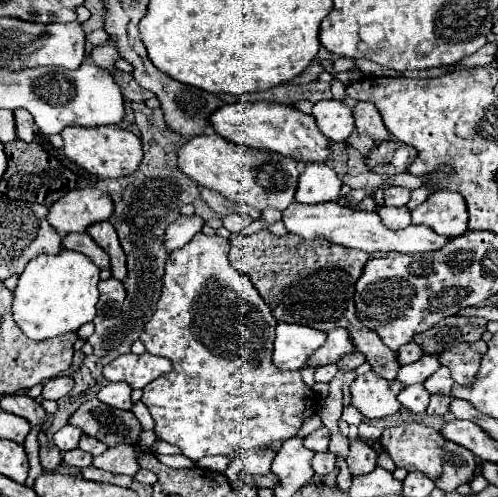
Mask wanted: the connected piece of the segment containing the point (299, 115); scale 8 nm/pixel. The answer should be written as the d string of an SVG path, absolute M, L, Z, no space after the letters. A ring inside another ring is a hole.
M242 102L226 104L218 108L212 116L214 130L236 144L250 146L250 148L264 148L282 156L288 156L300 164L306 162L326 162L326 158L332 154L330 140L320 132L320 128L314 122L314 116L304 114L292 106L284 104L272 104L272 102Z

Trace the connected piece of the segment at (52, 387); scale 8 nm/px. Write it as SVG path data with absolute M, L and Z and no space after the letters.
M56 376L52 380L48 380L44 384L44 390L42 390L42 396L46 400L60 400L62 396L66 396L70 390L74 388L74 380L70 376Z

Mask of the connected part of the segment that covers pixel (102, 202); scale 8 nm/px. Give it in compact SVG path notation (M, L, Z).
M82 188L70 190L56 200L48 208L46 220L50 220L50 226L60 236L66 236L70 232L86 232L90 224L108 220L112 210L112 200L102 190Z

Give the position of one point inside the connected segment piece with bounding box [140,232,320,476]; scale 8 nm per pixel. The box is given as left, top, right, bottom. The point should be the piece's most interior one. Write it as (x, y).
(224, 396)

